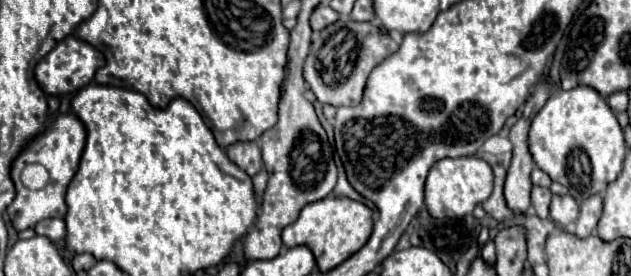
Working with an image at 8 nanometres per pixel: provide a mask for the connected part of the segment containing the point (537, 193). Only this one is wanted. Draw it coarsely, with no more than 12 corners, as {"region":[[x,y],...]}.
{"region":[[540,186],[532,188],[532,208],[536,216],[548,218],[552,192]]}

